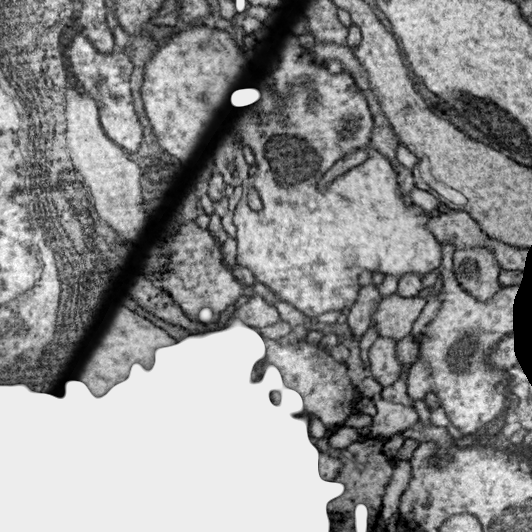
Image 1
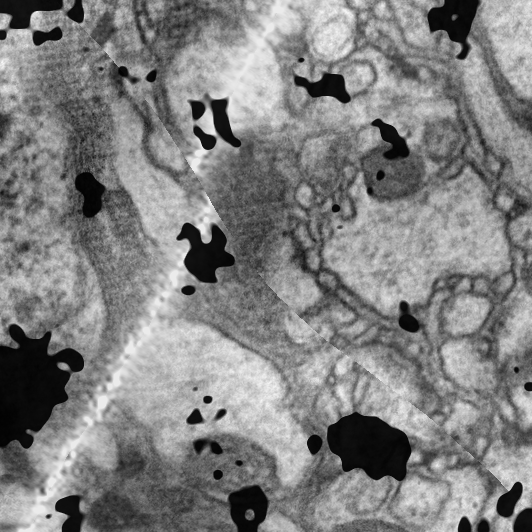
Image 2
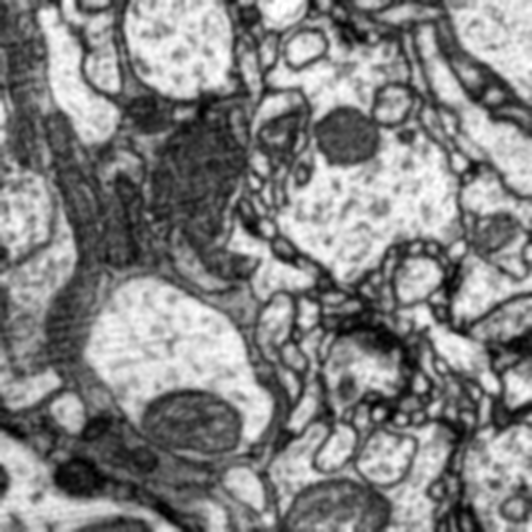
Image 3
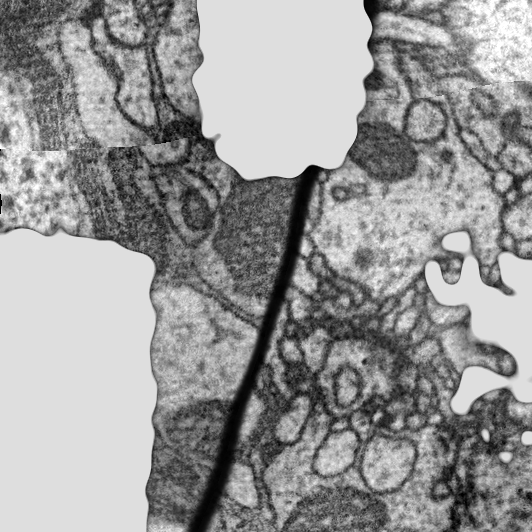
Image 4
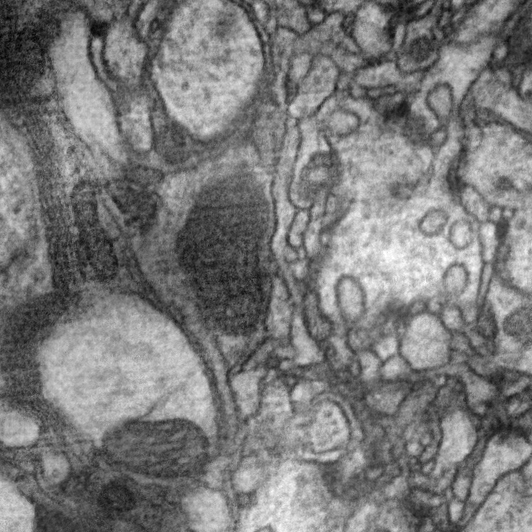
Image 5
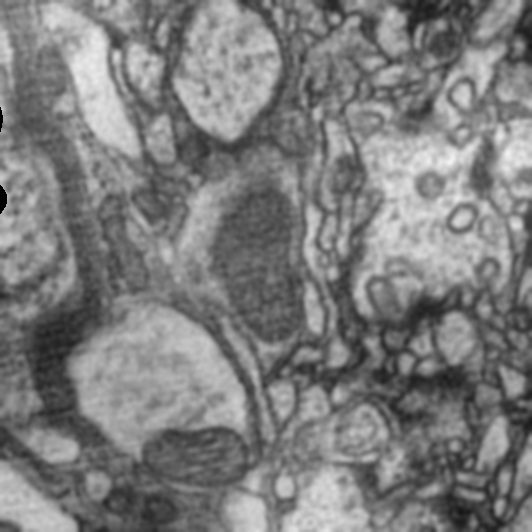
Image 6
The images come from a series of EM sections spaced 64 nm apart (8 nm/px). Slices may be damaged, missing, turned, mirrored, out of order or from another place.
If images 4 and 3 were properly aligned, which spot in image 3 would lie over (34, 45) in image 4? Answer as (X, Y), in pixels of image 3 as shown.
(1, 17)

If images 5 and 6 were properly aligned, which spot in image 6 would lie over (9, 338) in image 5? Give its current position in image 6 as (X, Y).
(45, 356)

